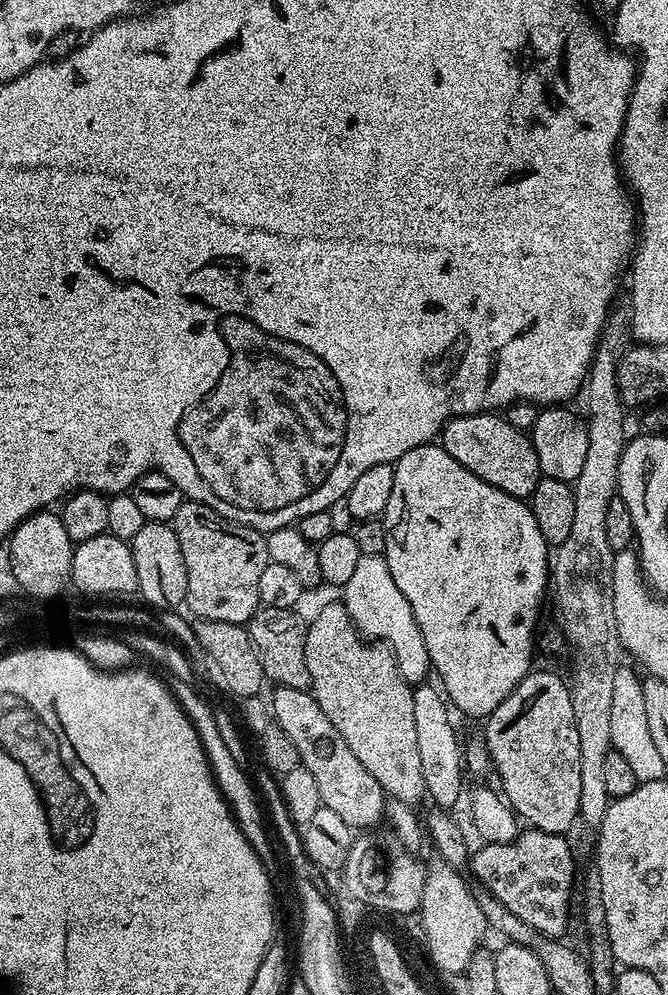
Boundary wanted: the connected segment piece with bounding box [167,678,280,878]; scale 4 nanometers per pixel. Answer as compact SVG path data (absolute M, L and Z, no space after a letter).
M172 678L167 681L168 688L172 691L172 697L179 702L180 708L186 714L190 723L195 726L198 738L203 744L204 753L207 755L208 765L211 766L212 776L215 778L216 785L219 786L224 800L227 801L229 808L232 810L233 816L236 818L236 824L242 830L243 837L250 842L250 846L254 847L254 852L258 854L258 858L262 862L263 868L267 870L268 875L273 878L277 877L280 868L266 832L266 816L259 802L257 789L251 777L249 780L245 767L237 764L234 757L229 753L228 747L220 735L215 711L204 702L203 698L196 693L195 686L190 683L187 679Z

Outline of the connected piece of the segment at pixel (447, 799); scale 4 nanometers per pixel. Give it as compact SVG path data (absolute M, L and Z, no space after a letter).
M425 682L413 689L414 726L418 733L418 754L422 761L424 790L430 800L432 796L433 801L431 803L437 808L452 810L455 809L455 804L460 800L460 787L464 784L464 776L466 777L466 760L462 755L462 748L460 752L460 740L456 737L455 726L452 725L453 713L450 711L449 701L437 687L435 689L431 684L430 682Z

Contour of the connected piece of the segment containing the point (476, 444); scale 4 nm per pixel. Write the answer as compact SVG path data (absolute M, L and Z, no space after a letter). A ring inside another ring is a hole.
M495 411L453 416L444 425L438 440L454 462L462 462L470 474L478 474L482 482L490 482L490 486L511 496L530 498L542 479L531 435L510 426L510 422Z

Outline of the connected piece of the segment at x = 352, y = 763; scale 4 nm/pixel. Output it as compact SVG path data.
M281 686L277 687L275 691L272 698L270 697L271 719L274 721L275 727L281 728L286 734L286 738L290 738L290 742L294 742L294 750L298 750L302 767L310 770L310 774L314 774L314 778L318 778L321 805L335 810L341 816L342 822L349 824L353 830L375 829L379 825L376 823L385 819L386 793L384 788L378 786L378 782L374 782L374 777L370 775L370 770L366 770L366 766L362 766L362 762L358 762L354 750L350 750L350 746L346 746L346 738L342 738L342 734L338 734L338 730L334 730L334 722L330 722L330 718L326 718L326 714L322 714L322 706L318 706L311 691L303 692Z

